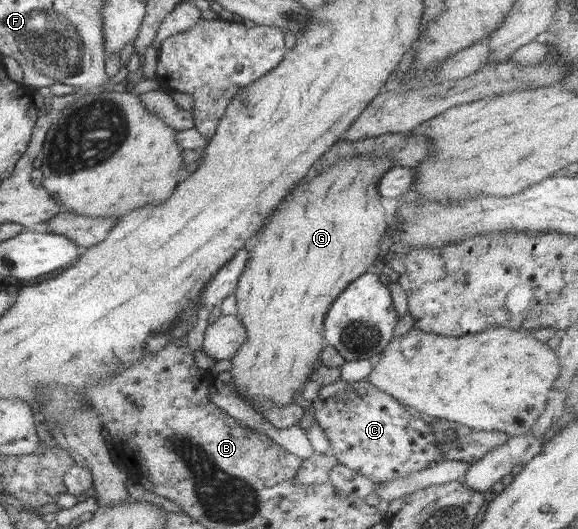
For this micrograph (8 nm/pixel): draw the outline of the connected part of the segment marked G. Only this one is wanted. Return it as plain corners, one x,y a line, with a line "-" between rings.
370,155
370,159
366,157
356,157
356,159
344,159
344,161
338,161
338,165
332,165
328,167
326,171
324,169
314,177
306,176
300,184
304,183
304,190
300,192
294,192
294,197
292,201
288,203
286,209
276,209
276,212
272,212
272,215
266,220
264,224
265,229
264,233
258,237
258,243
254,247
248,249
249,259
246,263
246,268
240,278
238,279
238,284
236,285
236,291
234,291
234,297
237,299
237,313
236,317
242,322
242,325
246,328
248,337
246,337
246,343
240,347
240,351
234,354
234,357
231,357
232,367
228,369
229,375
231,376
231,382
233,382
233,387
235,387
235,393
241,396
242,399
246,402
253,403
255,411
259,415
266,415
263,413
263,405
286,405
288,403
294,402
294,397
296,395
301,395
302,388
306,385
306,382
309,380
309,377
313,374
314,365
316,361
319,360
320,353
322,349
326,347
324,339
324,320
330,306
336,301
336,298
348,288
350,283
358,279
364,273
368,271
367,268
373,265
378,256
378,250
380,249
381,240
385,237
385,232
389,227
388,224
388,211
382,207
382,196
378,193
377,183
378,180
382,177
383,173
386,173
386,170
392,167
393,159
389,157
382,157
382,159
376,159
376,157

